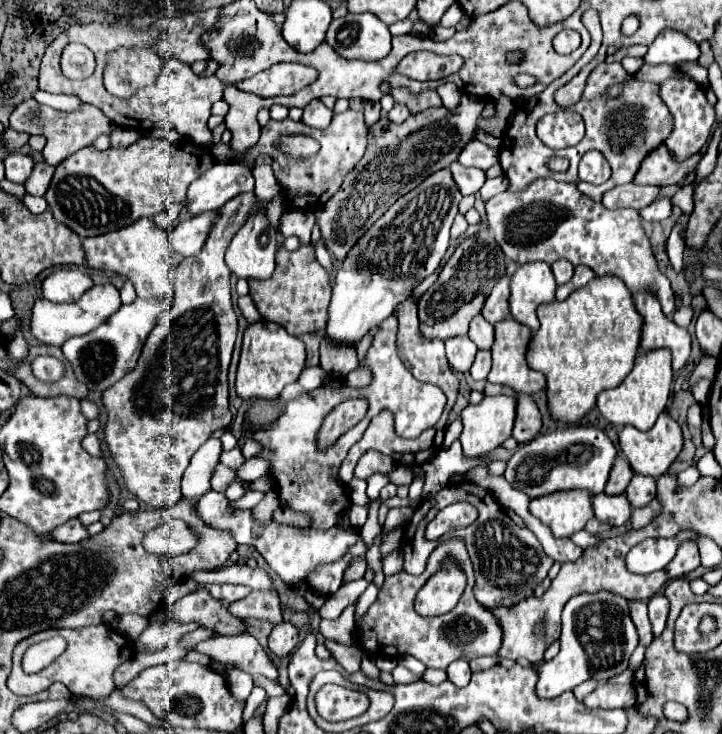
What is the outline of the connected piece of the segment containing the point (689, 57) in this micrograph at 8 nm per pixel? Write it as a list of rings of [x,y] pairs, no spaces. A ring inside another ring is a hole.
[[[665,30],[657,36],[657,40],[649,45],[647,56],[643,58],[645,64],[681,64],[681,62],[695,62],[701,56],[697,42],[691,42],[681,32]]]

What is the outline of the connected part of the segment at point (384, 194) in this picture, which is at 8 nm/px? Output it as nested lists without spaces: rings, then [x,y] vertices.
[[[463,94],[457,110],[429,108],[429,112],[409,116],[403,124],[393,124],[387,118],[381,118],[369,130],[367,152],[357,168],[343,180],[333,198],[315,210],[325,246],[337,260],[345,258],[357,238],[361,238],[395,200],[417,188],[433,172],[443,170],[457,160],[461,148],[475,134],[481,110],[483,100]]]

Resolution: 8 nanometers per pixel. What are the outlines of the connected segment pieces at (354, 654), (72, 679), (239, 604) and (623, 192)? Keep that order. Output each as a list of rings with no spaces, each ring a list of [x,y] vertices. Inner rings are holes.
[[[325,640],[325,646],[347,672],[354,673],[360,671],[363,654],[360,648],[355,646],[345,646],[331,640]]]
[[[97,624],[97,626],[87,626],[87,628],[79,628],[79,630],[45,630],[45,632],[37,632],[25,640],[21,640],[13,652],[13,670],[7,678],[7,686],[13,694],[19,696],[33,696],[39,694],[41,690],[45,690],[47,686],[51,686],[53,682],[63,682],[73,696],[109,696],[109,692],[115,688],[113,682],[113,672],[117,670],[117,666],[121,666],[123,662],[133,658],[133,650],[129,648],[129,642],[125,640],[125,636],[121,636],[117,630],[109,628],[107,624]],[[53,636],[63,636],[67,642],[67,648],[61,656],[47,668],[38,673],[27,674],[21,670],[21,658],[25,654],[25,650],[31,644],[49,640]]]
[[[275,588],[269,592],[251,592],[243,600],[233,602],[229,606],[229,612],[237,618],[267,618],[273,624],[279,624],[283,620]]]
[[[617,186],[609,192],[605,192],[603,196],[603,206],[617,210],[617,208],[633,208],[633,210],[641,210],[645,206],[649,206],[657,194],[659,194],[661,186]]]

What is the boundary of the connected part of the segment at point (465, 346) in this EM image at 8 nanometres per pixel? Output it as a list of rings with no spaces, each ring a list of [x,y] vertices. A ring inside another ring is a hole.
[[[457,336],[445,340],[445,348],[451,368],[457,372],[469,372],[477,354],[477,346],[467,336]]]

